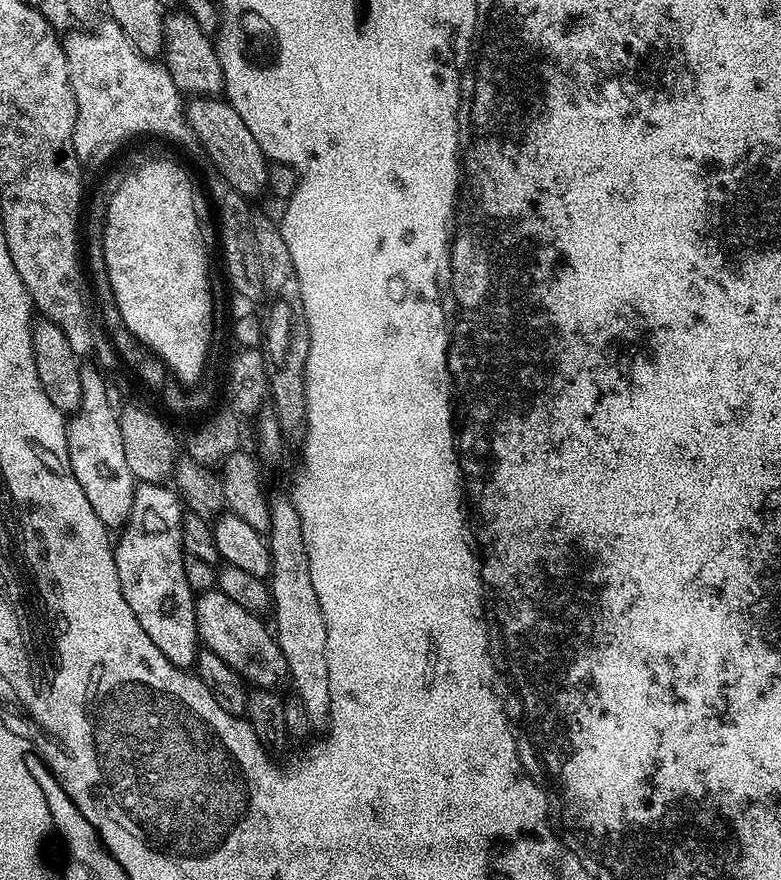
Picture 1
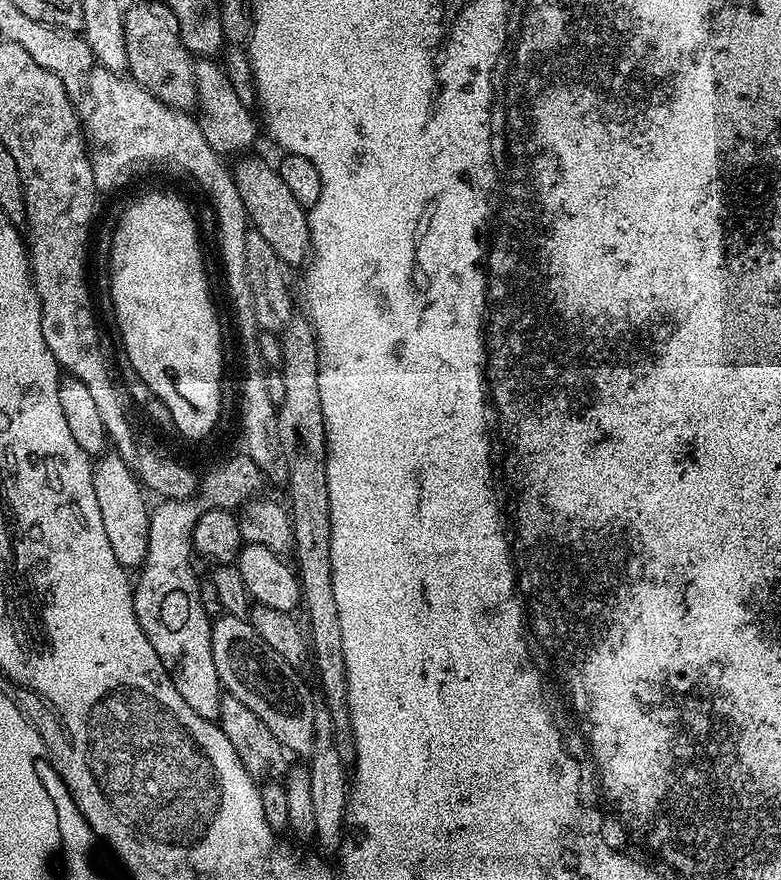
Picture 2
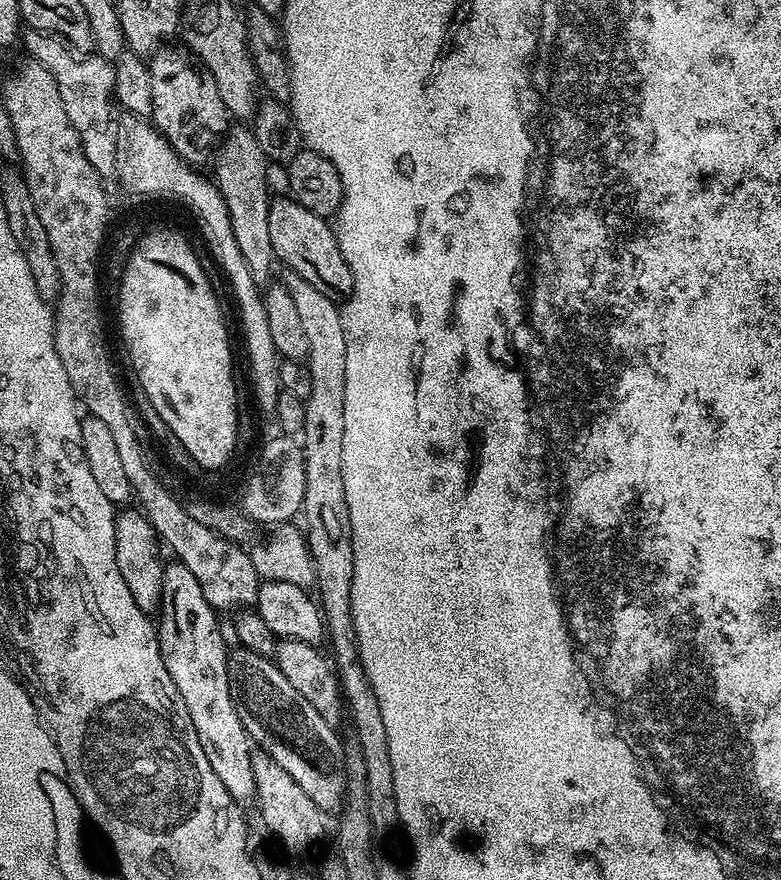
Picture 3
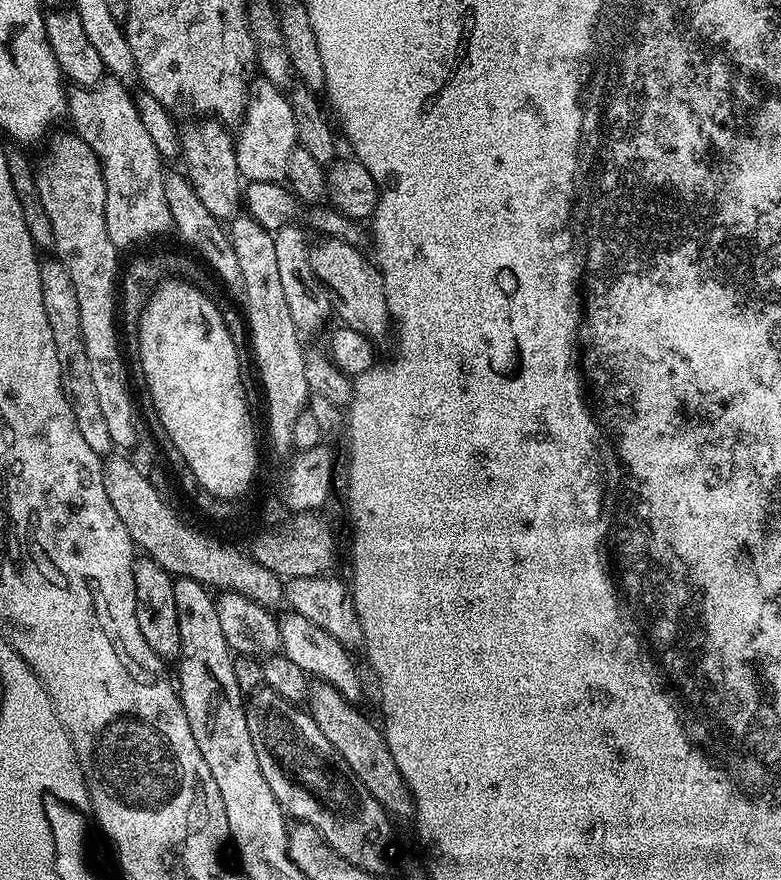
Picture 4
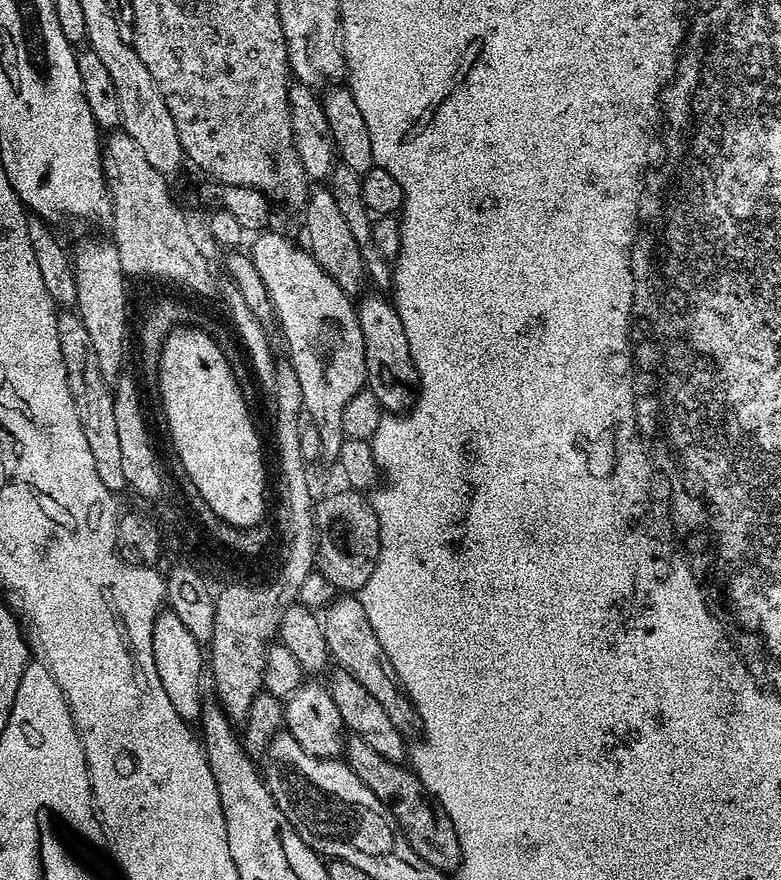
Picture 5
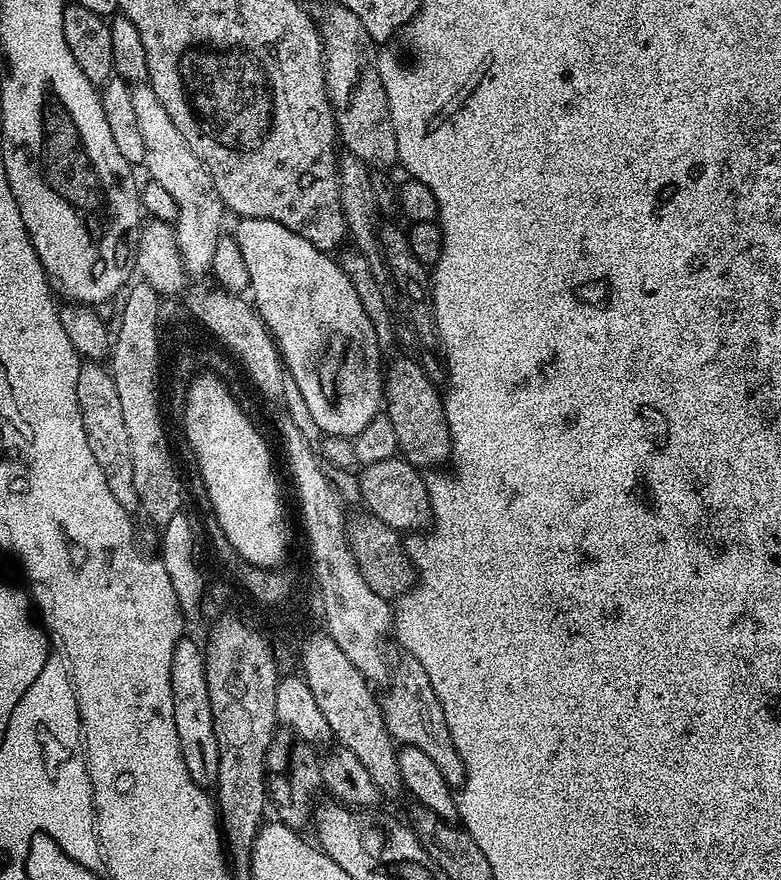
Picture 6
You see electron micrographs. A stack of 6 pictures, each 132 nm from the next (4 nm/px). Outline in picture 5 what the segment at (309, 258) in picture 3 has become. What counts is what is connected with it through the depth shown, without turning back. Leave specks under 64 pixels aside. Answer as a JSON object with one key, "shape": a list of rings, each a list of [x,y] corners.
{"shape":[[[361,295],[356,304],[358,326],[362,326],[362,342],[366,350],[366,374],[368,382],[366,388],[373,392],[380,403],[381,409],[388,414],[403,414],[416,403],[418,381],[414,358],[410,354],[410,342],[406,342],[406,329],[402,327],[402,318],[398,318],[398,310],[391,299],[380,296]]]}

